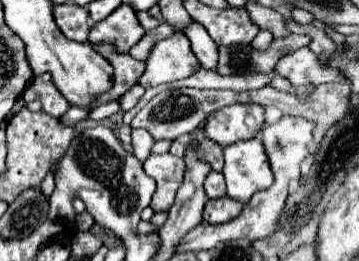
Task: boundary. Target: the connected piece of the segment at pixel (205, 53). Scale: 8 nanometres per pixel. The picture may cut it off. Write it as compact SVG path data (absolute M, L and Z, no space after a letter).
M192 23L186 29L186 37L192 43L192 51L198 57L200 67L208 71L218 71L218 45L210 39L210 35L206 35L206 31L198 23Z

